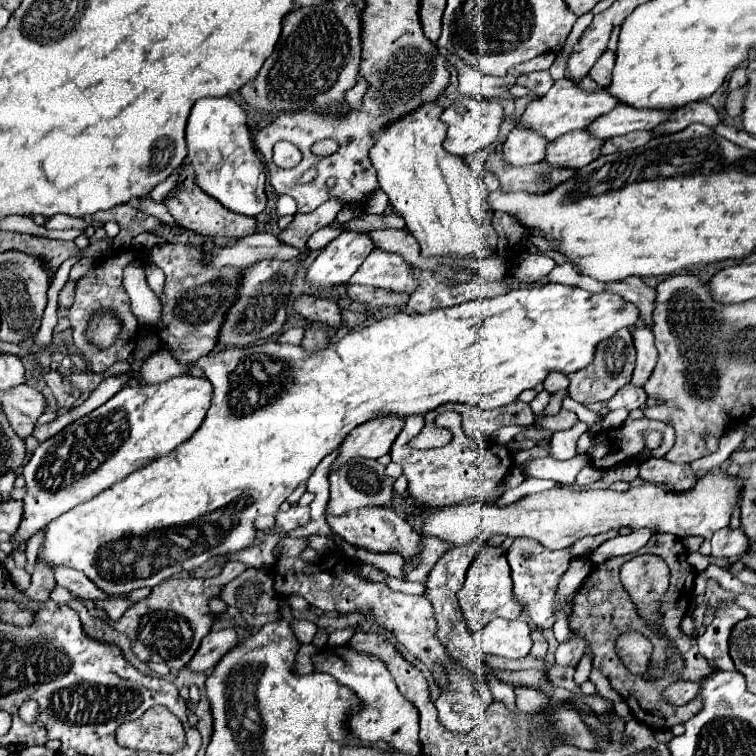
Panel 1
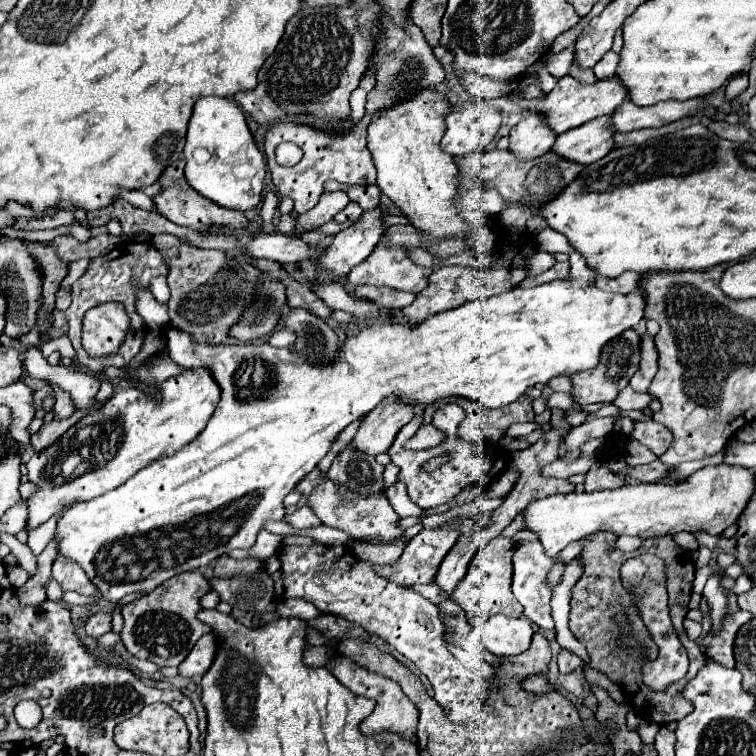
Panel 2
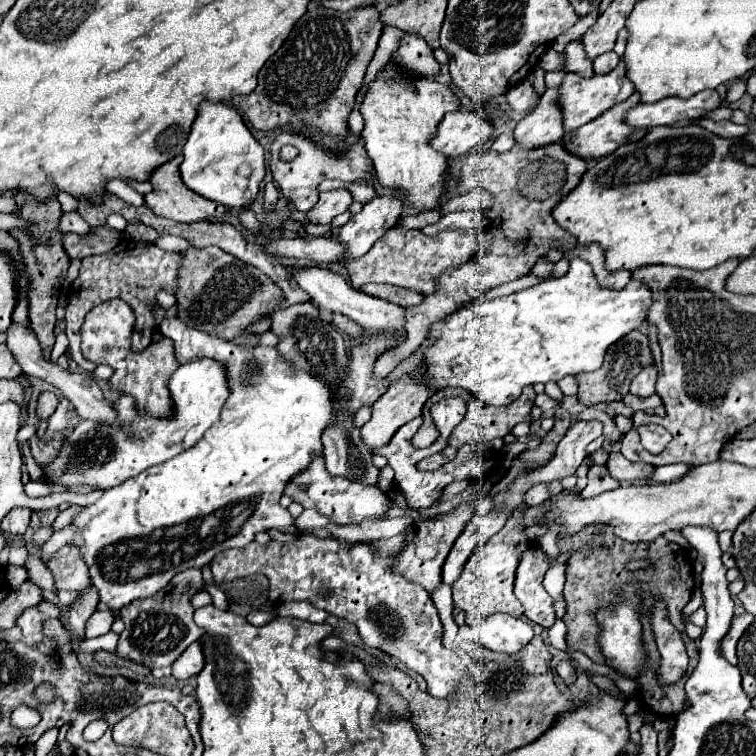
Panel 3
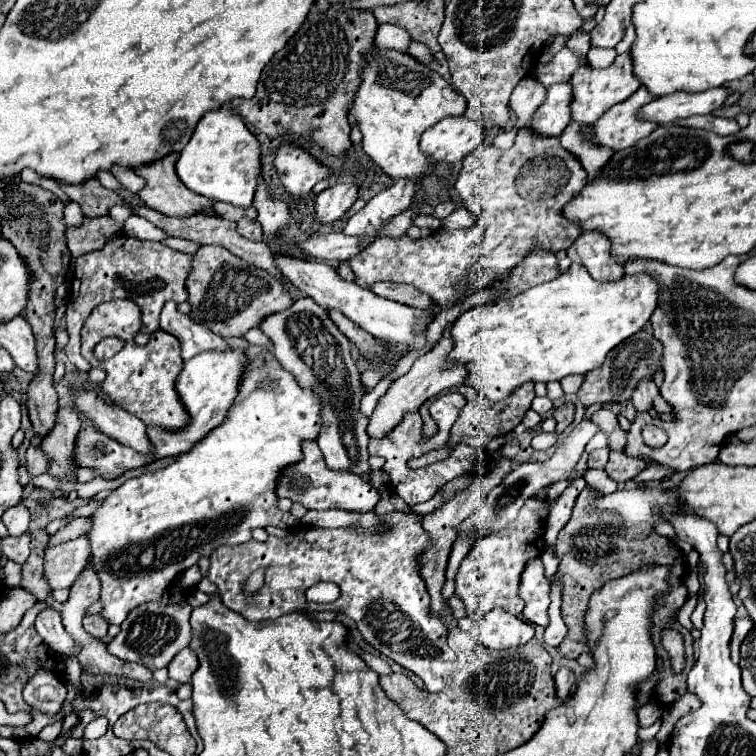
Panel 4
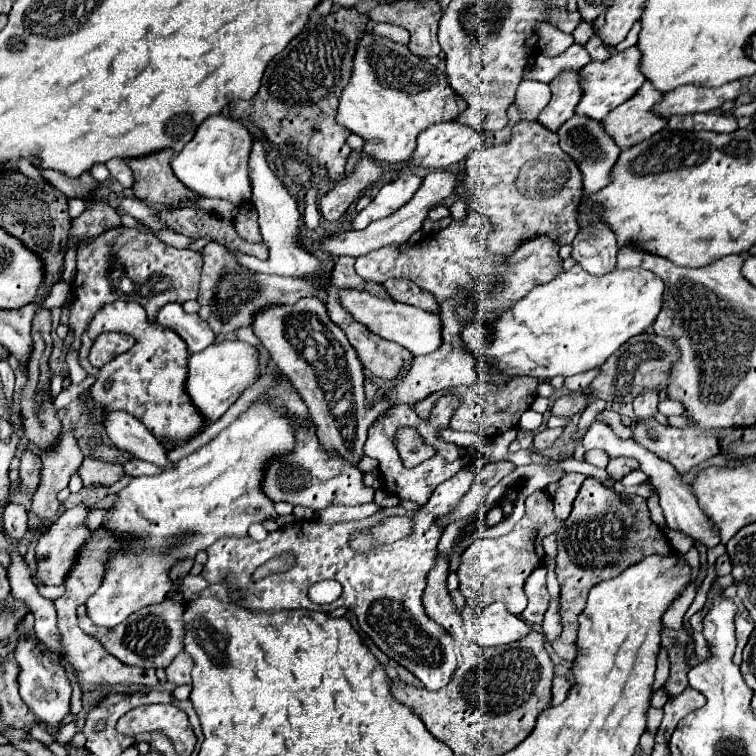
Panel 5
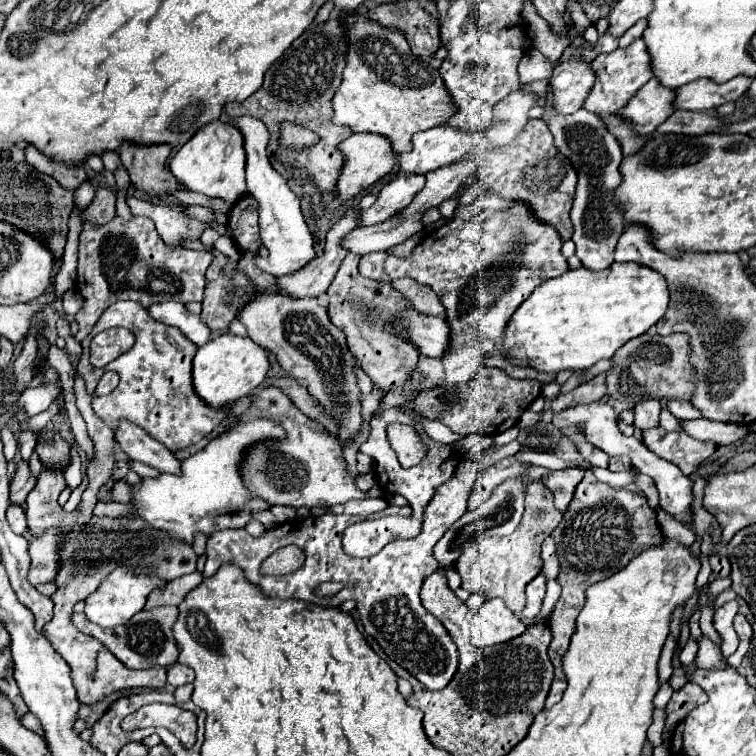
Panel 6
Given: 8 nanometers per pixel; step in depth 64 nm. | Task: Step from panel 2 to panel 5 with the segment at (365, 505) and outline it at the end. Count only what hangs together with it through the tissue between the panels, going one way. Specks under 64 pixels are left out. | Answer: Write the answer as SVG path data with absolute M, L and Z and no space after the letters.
M308 420L300 424L294 438L294 450L270 460L264 468L262 492L270 496L272 502L290 502L292 506L306 506L318 512L332 504L364 504L374 500L374 488L362 484L362 472L352 468L342 456L330 456L330 452L322 448L314 422Z

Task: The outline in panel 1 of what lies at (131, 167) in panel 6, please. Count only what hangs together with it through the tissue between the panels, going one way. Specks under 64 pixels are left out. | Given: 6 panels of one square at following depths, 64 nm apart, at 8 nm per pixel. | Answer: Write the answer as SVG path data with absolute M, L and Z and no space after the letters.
M182 164L178 168L178 182L174 188L174 194L168 194L162 204L168 208L168 212L174 216L176 224L184 230L194 230L198 234L212 234L212 236L228 236L228 238L242 238L256 230L256 220L250 216L242 216L236 212L226 210L222 204L218 204L212 196L206 196L196 184L194 184L194 172L190 172L190 164Z

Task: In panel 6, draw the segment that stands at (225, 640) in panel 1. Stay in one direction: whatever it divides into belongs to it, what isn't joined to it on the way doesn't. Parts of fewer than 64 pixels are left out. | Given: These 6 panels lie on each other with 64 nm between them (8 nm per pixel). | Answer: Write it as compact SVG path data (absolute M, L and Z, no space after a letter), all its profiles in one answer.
M174 664L168 670L168 684L172 686L184 686L184 684L192 684L194 682L194 670L182 664Z

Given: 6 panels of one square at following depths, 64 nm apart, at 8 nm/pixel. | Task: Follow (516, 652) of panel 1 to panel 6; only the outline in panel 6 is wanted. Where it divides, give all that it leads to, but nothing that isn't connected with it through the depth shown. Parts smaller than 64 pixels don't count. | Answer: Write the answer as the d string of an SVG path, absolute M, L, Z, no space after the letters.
M490 598L470 620L472 642L478 648L508 642L526 630L526 624L506 608L502 598Z

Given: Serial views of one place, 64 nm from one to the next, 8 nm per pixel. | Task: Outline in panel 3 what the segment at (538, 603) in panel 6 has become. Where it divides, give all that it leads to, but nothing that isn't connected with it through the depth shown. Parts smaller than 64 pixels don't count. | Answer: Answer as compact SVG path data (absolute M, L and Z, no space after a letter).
M540 548L524 552L514 584L514 594L524 604L524 616L542 628L550 628L554 624L554 602L542 586L546 570L548 564Z

